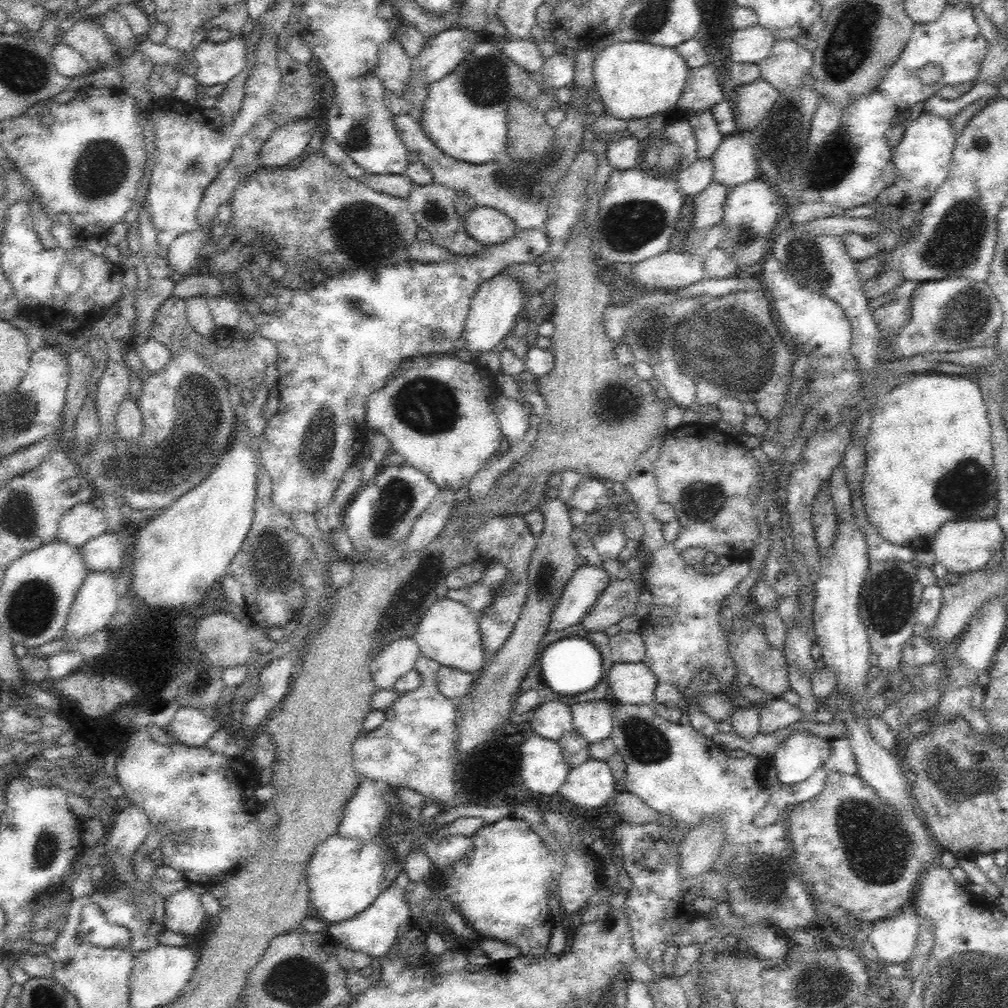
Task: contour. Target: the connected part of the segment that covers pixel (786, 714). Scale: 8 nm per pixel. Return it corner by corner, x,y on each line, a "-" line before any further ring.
782,697
763,702
760,705
760,728
762,734
770,734
805,717
805,713
797,705
792,705

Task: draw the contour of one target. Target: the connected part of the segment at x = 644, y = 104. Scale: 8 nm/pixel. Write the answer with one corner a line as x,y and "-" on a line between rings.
614,41
595,51
594,93
608,117
632,120
674,109
684,90
690,68
675,48
640,41

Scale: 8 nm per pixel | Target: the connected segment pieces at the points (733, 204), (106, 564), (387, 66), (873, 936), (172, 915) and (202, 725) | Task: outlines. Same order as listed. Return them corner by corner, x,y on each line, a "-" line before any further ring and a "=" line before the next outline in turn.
758,178
729,188
726,195
726,204
722,215
724,234
719,242
719,247
729,254
740,268
750,268
752,264
763,263
770,255
771,241
775,233
776,222
783,213
784,202
772,192
773,188
766,182
760,182
=
102,534
79,548
86,569
90,572
108,572
120,568
122,544
119,534
=
398,37
388,39
379,46
375,75
382,81
382,86
391,97
400,97
408,84
412,57
407,55
=
908,908
891,919
877,921
867,938
877,950
881,964
908,965
918,938
917,913
=
189,887
173,894
165,894
165,915
163,921
167,930
178,934
192,934
199,930
205,910
198,894
=
180,707
165,725
165,730
178,743
194,747
205,745
218,729
218,721
214,721
211,712
190,707

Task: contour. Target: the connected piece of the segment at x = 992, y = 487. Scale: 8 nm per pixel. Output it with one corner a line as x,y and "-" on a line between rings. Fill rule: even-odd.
916,374
894,383
877,398
866,434
861,501
874,530
886,541
911,547
914,540
933,539
944,524
956,520
995,518
998,479
993,465
991,425
979,384
974,378

